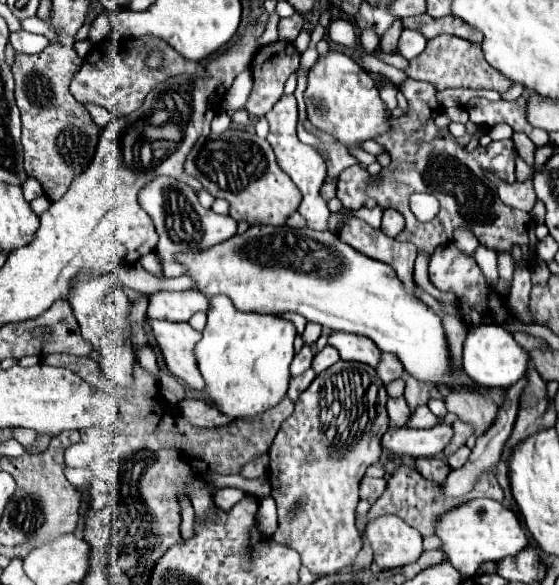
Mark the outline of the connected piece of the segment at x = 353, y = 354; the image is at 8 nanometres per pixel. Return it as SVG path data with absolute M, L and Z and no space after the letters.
M333 331L329 337L329 345L333 345L339 351L343 361L357 361L357 363L365 363L371 367L379 365L379 359L381 359L379 347L363 335Z

